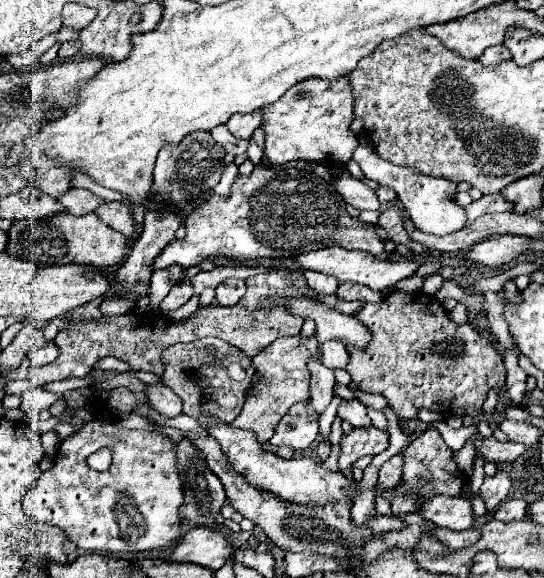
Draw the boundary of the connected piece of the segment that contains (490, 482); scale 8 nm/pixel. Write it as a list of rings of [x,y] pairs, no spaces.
[[[502,468],[496,472],[496,476],[484,478],[484,488],[480,490],[480,496],[482,496],[482,500],[490,512],[494,512],[498,508],[498,504],[508,496],[510,486],[512,486],[510,476]]]

